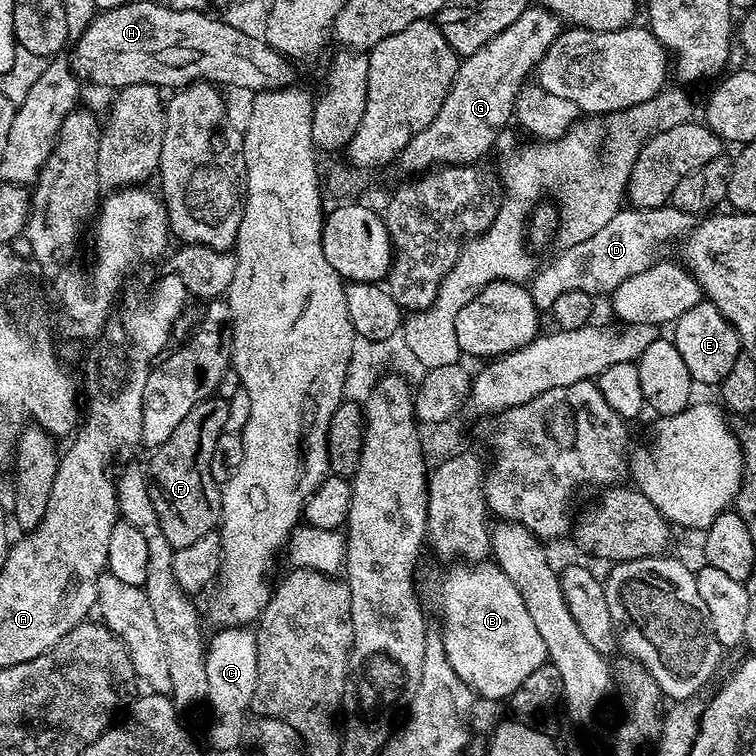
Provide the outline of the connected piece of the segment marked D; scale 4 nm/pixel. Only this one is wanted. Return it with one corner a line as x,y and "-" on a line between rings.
671,204
658,208
624,208
616,212
593,237
567,245
550,264
533,275
528,289
537,311
551,311
559,295
580,290
593,296
610,294
622,281
648,269
657,259
658,248
668,240
681,239
692,231
694,218

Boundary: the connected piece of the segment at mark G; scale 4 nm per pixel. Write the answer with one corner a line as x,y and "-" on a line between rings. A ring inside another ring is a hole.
529,6
502,34
490,38
482,50
474,50
474,54
463,57
457,63
454,82
446,94
446,102
442,102
442,110
434,114
434,122
426,126
414,138
410,138
408,145
398,156
398,163
404,172
410,174
424,174
429,170
438,169
447,165
475,164
481,161
486,152
492,148
492,143
500,136
500,131
511,121
516,106
516,96
525,83
524,75
533,71
534,65
543,56
554,38
558,38
562,31
562,21
555,12
543,6

